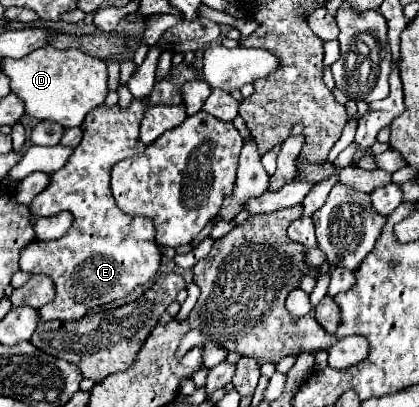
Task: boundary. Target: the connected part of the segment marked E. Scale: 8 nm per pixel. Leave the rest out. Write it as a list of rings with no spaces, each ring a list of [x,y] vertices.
[[[133,99],[131,107],[125,111],[121,111],[119,107],[109,109],[105,105],[93,109],[81,125],[83,139],[81,139],[79,147],[75,147],[71,159],[65,163],[63,169],[59,169],[55,175],[51,175],[49,187],[31,201],[29,209],[35,215],[51,217],[62,211],[69,211],[73,215],[73,225],[63,237],[59,237],[55,241],[33,241],[21,251],[19,269],[25,273],[47,273],[47,277],[51,277],[53,285],[55,285],[55,299],[39,309],[39,315],[43,321],[51,321],[51,319],[77,321],[89,309],[95,309],[99,305],[127,297],[137,285],[147,283],[159,271],[161,249],[155,243],[155,225],[147,217],[133,217],[133,215],[123,213],[113,203],[113,195],[109,189],[111,167],[115,163],[127,159],[129,155],[139,155],[139,143],[141,143],[139,123],[143,119],[145,107],[147,107],[145,101]]]

